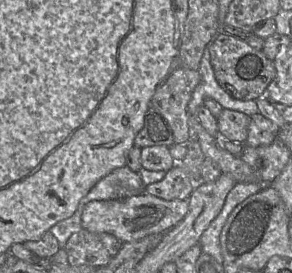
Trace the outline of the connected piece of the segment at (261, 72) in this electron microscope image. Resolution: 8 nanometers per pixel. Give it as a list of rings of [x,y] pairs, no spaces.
[[[220,32],[209,43],[210,61],[219,85],[233,98],[257,100],[266,96],[266,89],[276,76],[273,61],[236,36]]]

